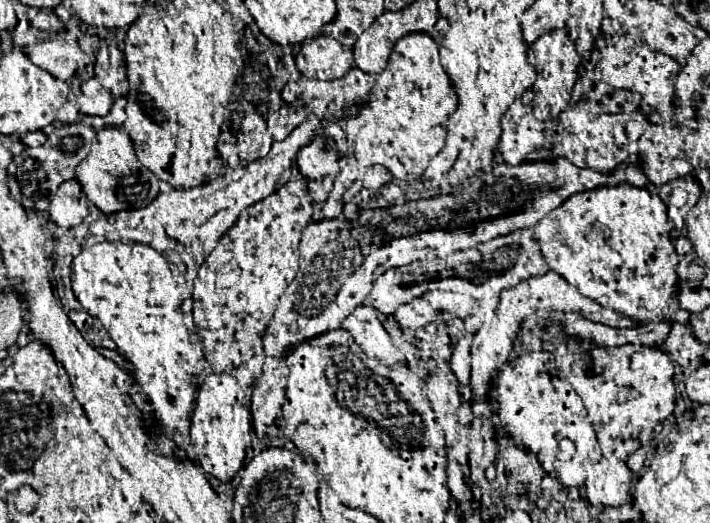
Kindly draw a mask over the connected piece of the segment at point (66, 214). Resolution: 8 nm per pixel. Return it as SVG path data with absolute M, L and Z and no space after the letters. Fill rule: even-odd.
M75 180L59 184L49 202L49 216L53 218L53 222L75 226L85 218L87 212L89 212L89 200L81 192L79 184Z

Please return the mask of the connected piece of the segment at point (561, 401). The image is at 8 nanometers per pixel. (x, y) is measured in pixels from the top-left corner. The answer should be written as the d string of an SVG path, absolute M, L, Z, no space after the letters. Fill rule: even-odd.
M537 350L515 356L509 364L499 372L495 398L497 398L497 414L505 436L513 438L517 444L529 448L537 458L539 466L545 472L551 472L559 478L561 484L583 488L583 466L587 462L595 462L599 458L599 448L595 440L595 432L587 420L587 412L579 396L573 392L569 382L559 370L543 370L543 368L559 368L553 360L553 352ZM561 438L571 438L577 448L577 454L567 464L555 464L553 452Z

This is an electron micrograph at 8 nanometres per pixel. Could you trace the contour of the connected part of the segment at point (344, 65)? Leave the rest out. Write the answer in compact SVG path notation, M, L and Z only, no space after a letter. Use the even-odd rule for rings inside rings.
M321 32L311 38L297 58L297 68L305 78L335 80L351 70L351 52L331 34Z

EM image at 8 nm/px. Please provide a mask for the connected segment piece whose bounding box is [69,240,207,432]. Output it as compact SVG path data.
M105 240L105 242L99 242L99 244L93 244L93 246L83 248L83 250L79 252L79 256L77 256L75 260L69 262L69 268L71 268L71 272L69 272L69 290L73 288L73 294L75 294L72 298L77 298L77 300L85 306L85 310L91 312L91 314L95 316L93 324L91 325L91 328L94 331L88 331L86 338L89 340L89 334L97 332L98 329L104 330L101 325L103 324L103 328L109 332L111 340L115 342L115 348L113 348L113 350L119 348L119 352L121 352L121 354L123 354L123 356L133 364L133 378L135 378L137 386L141 386L141 390L145 390L145 398L147 398L149 404L153 406L153 414L155 414L155 418L161 422L161 426L165 426L165 432L185 430L185 428L189 426L189 414L191 414L193 402L195 402L197 376L203 372L203 368L207 366L207 362L205 362L205 356L203 356L203 348L201 348L201 344L193 338L191 330L181 322L181 312L179 312L181 294L179 294L177 282L175 282L175 278L173 278L173 272L169 270L169 260L167 260L163 254L159 254L157 250L153 250L151 246L147 246L147 244L125 244L125 242L107 242L107 240Z

